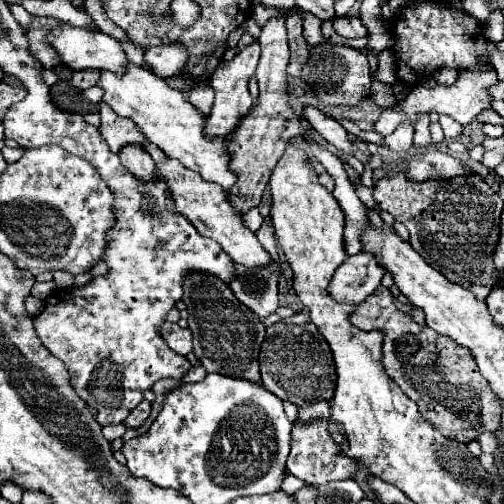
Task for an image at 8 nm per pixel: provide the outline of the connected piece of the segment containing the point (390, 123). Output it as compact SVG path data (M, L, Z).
M491 68L485 70L461 70L458 78L453 86L441 86L437 84L433 90L425 88L425 86L417 86L417 90L411 90L407 98L397 100L397 104L393 108L387 108L381 112L379 120L375 122L375 132L381 136L389 136L401 122L403 118L407 118L413 126L421 116L451 116L453 120L457 120L459 124L469 124L471 120L475 120L475 116L491 106L491 96L489 96L489 88L497 83L496 72Z

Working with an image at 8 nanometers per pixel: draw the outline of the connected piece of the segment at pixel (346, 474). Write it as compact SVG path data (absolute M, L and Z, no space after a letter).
M317 418L309 424L295 424L291 430L291 452L287 458L289 474L305 480L307 484L327 484L333 480L351 480L363 466L359 460L343 456L341 446L329 432L329 418Z

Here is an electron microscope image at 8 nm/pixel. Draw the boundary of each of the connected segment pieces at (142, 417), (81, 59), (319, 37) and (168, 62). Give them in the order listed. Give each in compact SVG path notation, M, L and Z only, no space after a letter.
M143 400L143 402L129 414L129 418L125 420L125 426L137 428L137 426L145 424L145 420L149 418L149 414L151 414L151 404L149 404L147 400Z
M69 24L57 26L57 30L53 34L49 34L49 44L59 52L63 64L71 70L111 70L115 74L123 74L123 66L129 62L127 54L123 50L123 44L103 32L89 32L85 28L75 28Z
M307 14L307 18L305 18L305 28L303 28L303 36L305 36L305 40L307 40L309 46L317 46L317 44L321 44L321 42L327 40L327 38L323 36L323 32L321 32L321 26L323 26L323 22L321 22L317 16Z
M181 42L159 44L145 52L145 62L153 74L159 78L167 78L177 74L185 62L189 60L189 50Z

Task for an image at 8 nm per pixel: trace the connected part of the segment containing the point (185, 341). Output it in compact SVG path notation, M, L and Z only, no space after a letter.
M165 322L165 326L161 326L161 336L165 338L167 346L177 354L187 356L193 352L193 338L189 328L181 328L175 322Z

